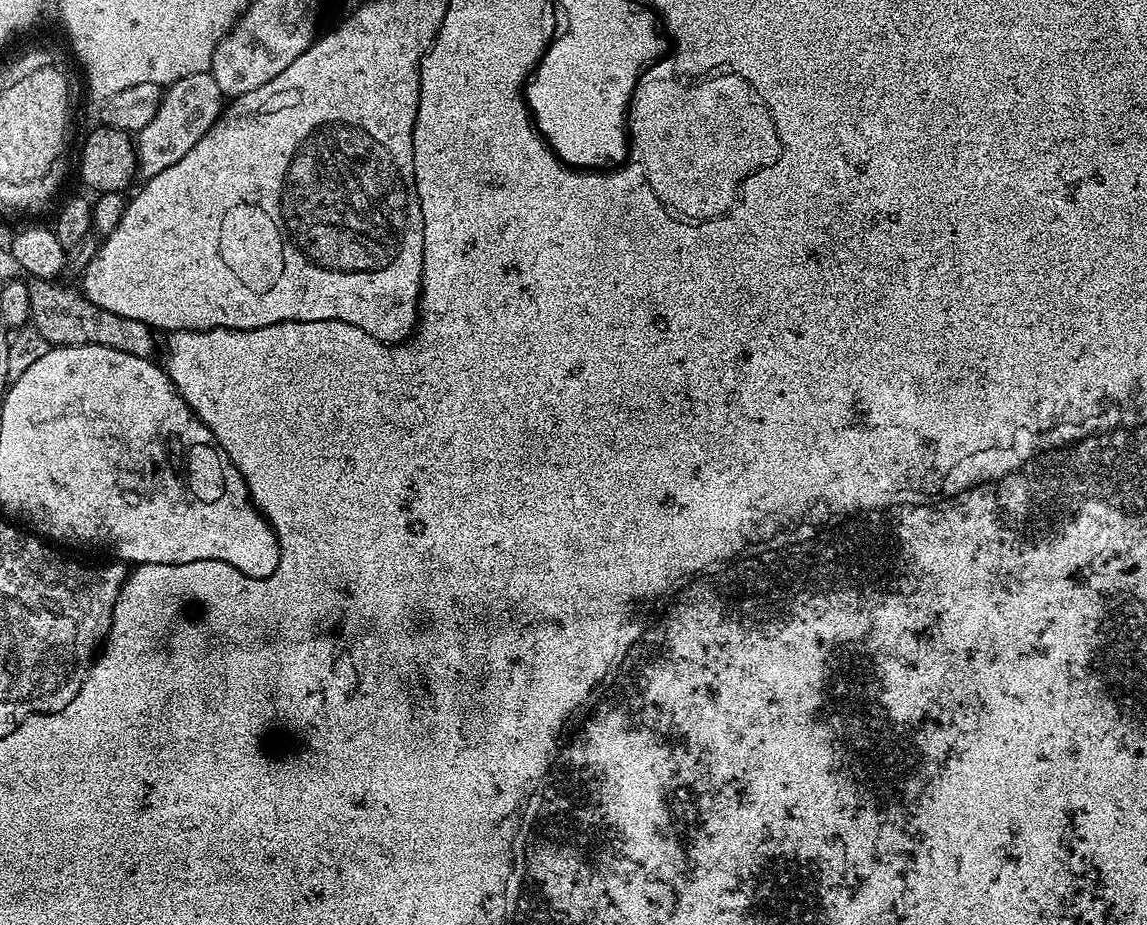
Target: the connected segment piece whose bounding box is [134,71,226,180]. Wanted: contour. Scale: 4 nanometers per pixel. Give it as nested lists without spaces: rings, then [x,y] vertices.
[[[211,71],[183,76],[167,85],[160,97],[158,112],[134,140],[139,175],[144,180],[154,178],[162,174],[162,170],[174,166],[174,162],[180,161],[190,150],[194,150],[198,138],[207,134],[220,117],[225,100]]]

